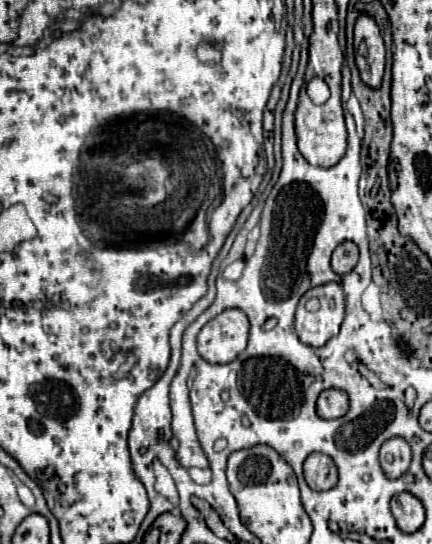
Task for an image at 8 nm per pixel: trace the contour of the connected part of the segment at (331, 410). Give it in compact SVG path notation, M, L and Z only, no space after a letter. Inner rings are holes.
M326 389L318 397L318 415L324 419L338 419L346 415L348 407L350 407L350 399L346 391Z

